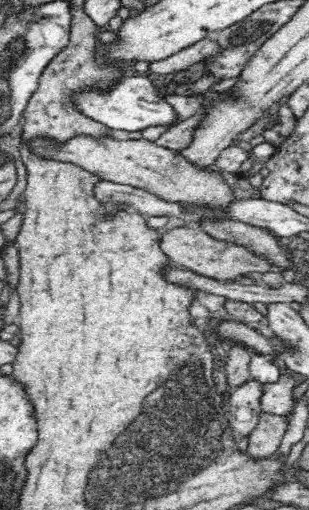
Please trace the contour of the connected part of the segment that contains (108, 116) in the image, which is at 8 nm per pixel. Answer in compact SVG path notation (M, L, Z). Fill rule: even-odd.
M130 74L125 76L111 87L109 92L100 92L100 90L91 90L91 92L77 92L71 96L73 105L85 116L105 124L109 129L122 130L130 132L141 132L151 126L163 126L170 128L177 124L178 119L175 108L169 105L165 98L157 95L156 87L149 80L148 76L140 74Z

